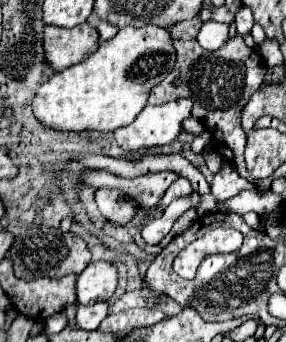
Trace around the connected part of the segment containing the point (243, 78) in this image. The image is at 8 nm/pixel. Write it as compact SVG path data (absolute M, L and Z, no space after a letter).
M235 36L231 42L221 46L215 52L203 50L195 40L173 40L175 52L179 60L189 60L189 78L191 78L191 94L187 96L193 100L193 116L203 122L203 126L213 134L213 146L217 152L237 164L237 172L243 178L249 178L255 182L245 168L243 150L247 134L241 128L241 110L249 102L251 94L263 84L267 64L261 56L255 54L253 48L245 46L245 42Z

